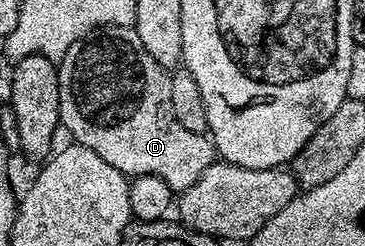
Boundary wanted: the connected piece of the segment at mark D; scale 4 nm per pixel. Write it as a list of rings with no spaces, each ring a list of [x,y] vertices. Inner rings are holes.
[[[109,25],[98,31],[92,32],[90,35],[84,35],[80,41],[75,41],[73,47],[69,47],[69,51],[65,51],[65,55],[58,62],[59,70],[59,94],[61,95],[61,107],[59,108],[59,123],[65,130],[72,142],[77,145],[84,145],[93,151],[97,151],[97,155],[101,155],[101,159],[105,159],[105,163],[110,163],[112,167],[117,167],[117,171],[121,171],[128,179],[140,177],[141,175],[157,175],[161,179],[165,179],[165,183],[169,183],[169,187],[175,194],[183,193],[189,187],[193,187],[193,183],[197,183],[197,179],[201,179],[205,169],[217,160],[215,145],[211,142],[210,136],[202,133],[194,133],[193,131],[185,131],[185,127],[181,127],[181,123],[177,123],[177,119],[173,115],[173,99],[169,92],[171,86],[171,78],[168,70],[163,69],[157,59],[153,59],[153,55],[149,55],[149,51],[145,51],[145,43],[141,43],[141,35],[137,35],[134,27],[129,25]]]

